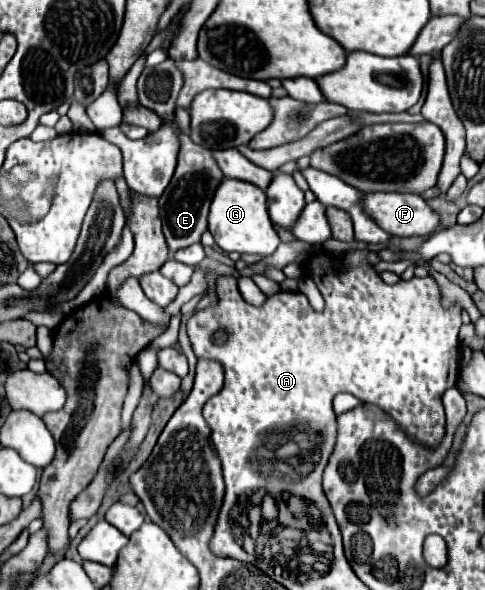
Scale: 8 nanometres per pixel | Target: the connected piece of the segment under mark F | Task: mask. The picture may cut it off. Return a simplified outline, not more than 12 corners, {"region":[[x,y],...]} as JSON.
{"region":[[366,194],[394,236],[430,236],[440,216],[416,194]]}

